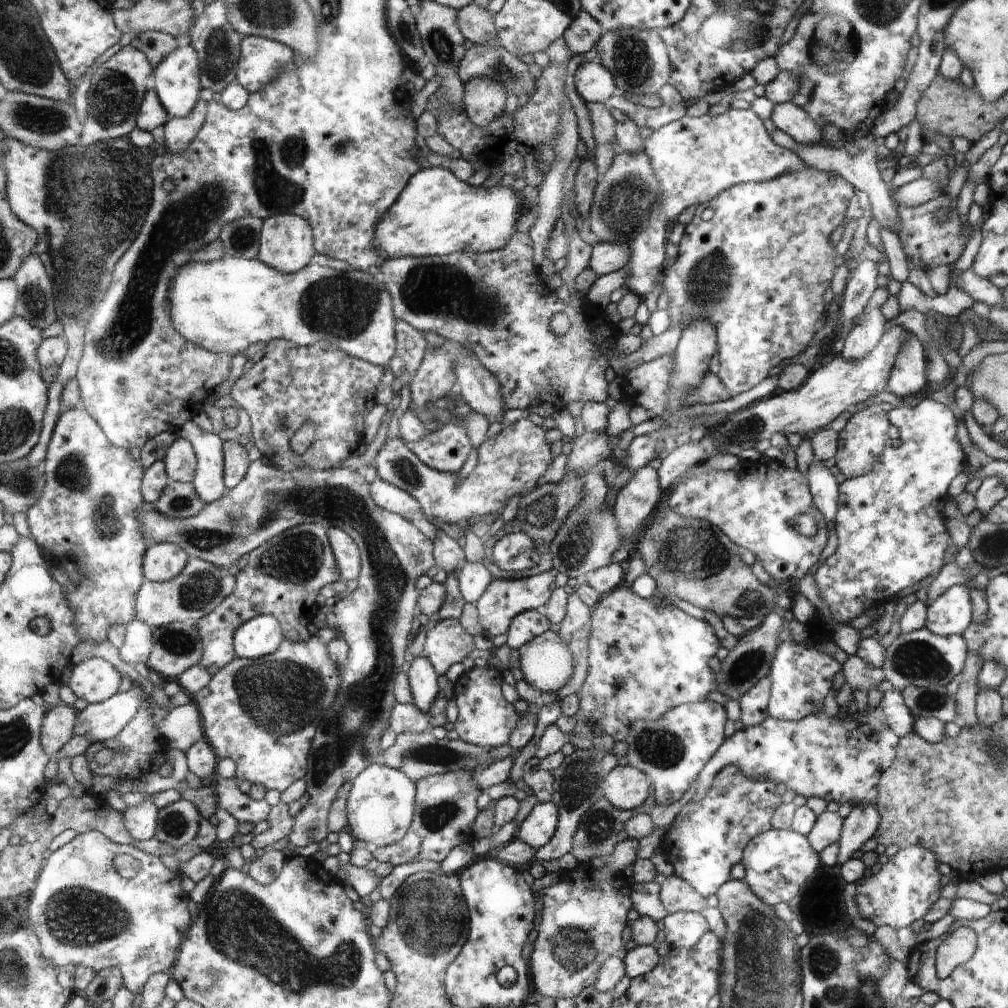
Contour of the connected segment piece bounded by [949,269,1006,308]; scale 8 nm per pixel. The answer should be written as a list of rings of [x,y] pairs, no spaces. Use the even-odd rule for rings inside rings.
[[[972,269],[962,272],[962,275],[953,275],[950,274],[950,281],[955,283],[955,286],[958,289],[961,289],[963,292],[966,292],[974,301],[979,301],[986,303],[989,306],[998,306],[1000,308],[1006,308],[1002,304],[1002,289],[998,289],[992,282],[988,279],[978,277]]]

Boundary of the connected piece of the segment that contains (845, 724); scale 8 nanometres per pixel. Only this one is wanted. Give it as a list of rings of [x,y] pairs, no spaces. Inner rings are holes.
[[[879,707],[874,711],[866,710],[864,715],[854,712],[852,716],[847,716],[844,719],[839,719],[838,714],[833,718],[828,718],[824,712],[806,716],[798,721],[777,720],[769,717],[759,726],[744,728],[738,732],[730,731],[726,743],[722,744],[717,755],[702,768],[700,775],[697,777],[698,784],[696,784],[694,796],[690,798],[690,802],[686,806],[680,808],[680,812],[678,812],[671,827],[683,825],[687,817],[693,814],[703,802],[718,772],[730,765],[737,765],[745,775],[750,777],[771,779],[778,783],[782,782],[782,784],[786,785],[790,797],[796,795],[806,799],[820,797],[825,799],[827,803],[835,801],[840,805],[845,802],[851,803],[852,806],[869,803],[876,805],[878,780],[892,765],[896,757],[899,738],[886,725],[885,717]]]

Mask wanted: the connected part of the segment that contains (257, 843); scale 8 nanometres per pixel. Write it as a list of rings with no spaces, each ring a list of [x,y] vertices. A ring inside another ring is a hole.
[[[278,802],[271,809],[268,819],[270,828],[266,832],[254,836],[249,842],[258,852],[266,850],[266,846],[272,846],[276,840],[289,837],[290,830],[293,830],[292,818],[288,816],[288,806],[284,802]]]

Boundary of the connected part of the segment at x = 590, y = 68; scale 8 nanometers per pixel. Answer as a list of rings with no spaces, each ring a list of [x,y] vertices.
[[[596,61],[585,62],[576,72],[576,90],[585,103],[604,103],[616,94],[613,75]]]

